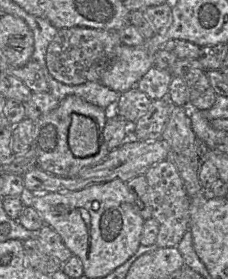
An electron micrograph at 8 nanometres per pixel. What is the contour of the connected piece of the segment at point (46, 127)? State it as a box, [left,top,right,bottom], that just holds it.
[32,96,110,178]

